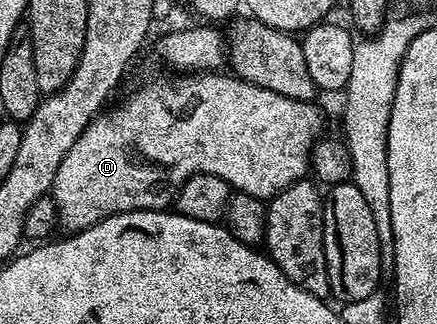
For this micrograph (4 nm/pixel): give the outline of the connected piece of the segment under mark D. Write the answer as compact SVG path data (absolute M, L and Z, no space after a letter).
M223 71L192 73L190 75L175 75L172 77L175 77L172 81L151 81L148 85L143 85L140 89L133 90L120 105L112 104L106 111L94 117L89 123L89 127L85 127L85 131L81 131L77 143L73 143L73 147L69 147L65 159L61 159L61 167L57 167L57 175L53 179L50 191L50 196L54 197L55 206L59 212L59 225L62 228L67 228L64 230L78 231L87 229L91 225L105 220L107 217L112 217L118 213L128 213L134 209L166 210L174 202L175 194L178 193L180 187L190 177L198 173L217 175L222 181L227 182L232 190L245 195L253 195L260 199L276 197L285 187L302 181L308 176L311 147L324 132L323 113L318 109L318 104L315 101L285 99L285 95L277 95L277 91L265 91L265 87L257 87L253 83L243 81L240 77L228 75Z

